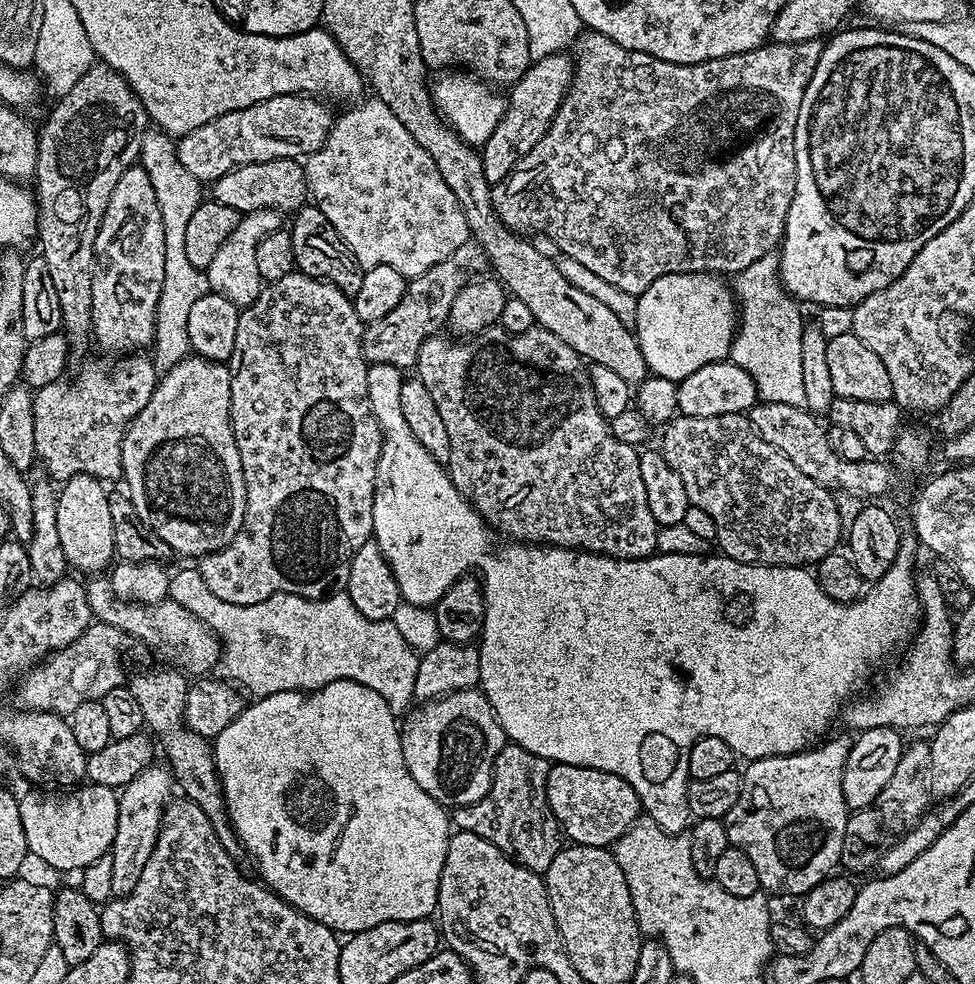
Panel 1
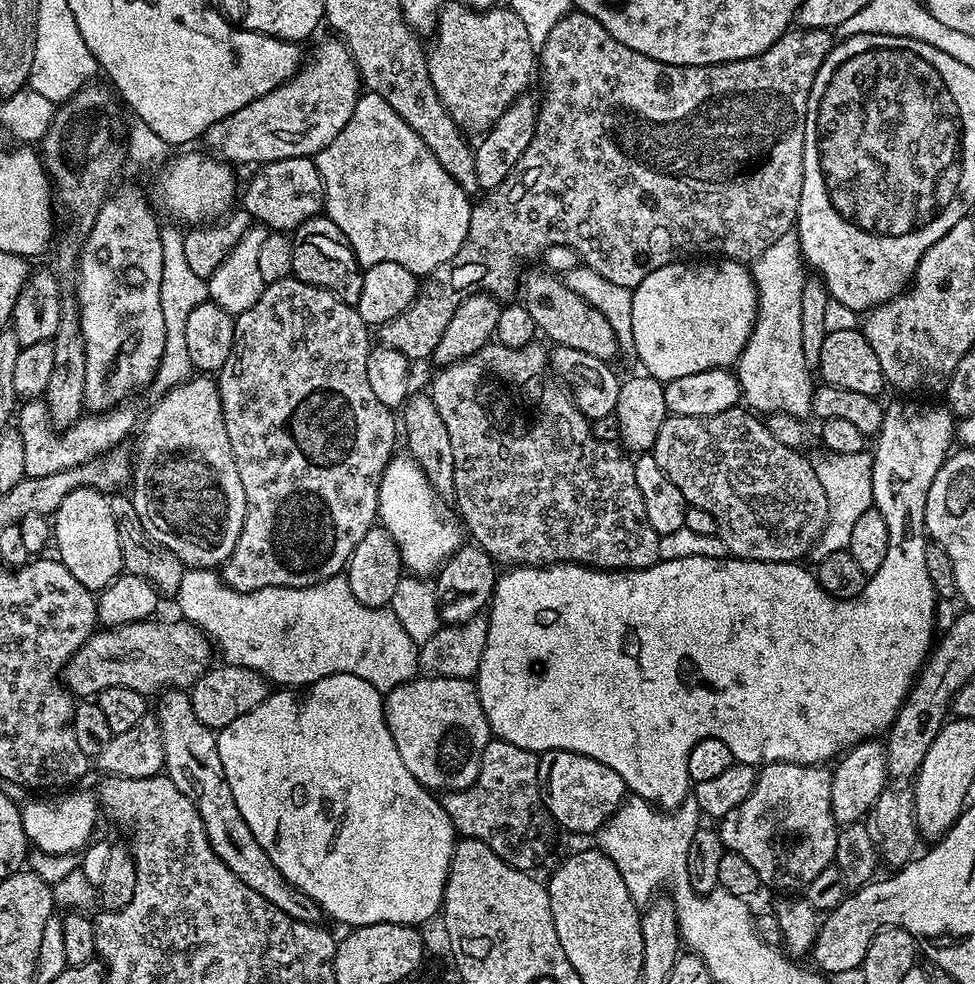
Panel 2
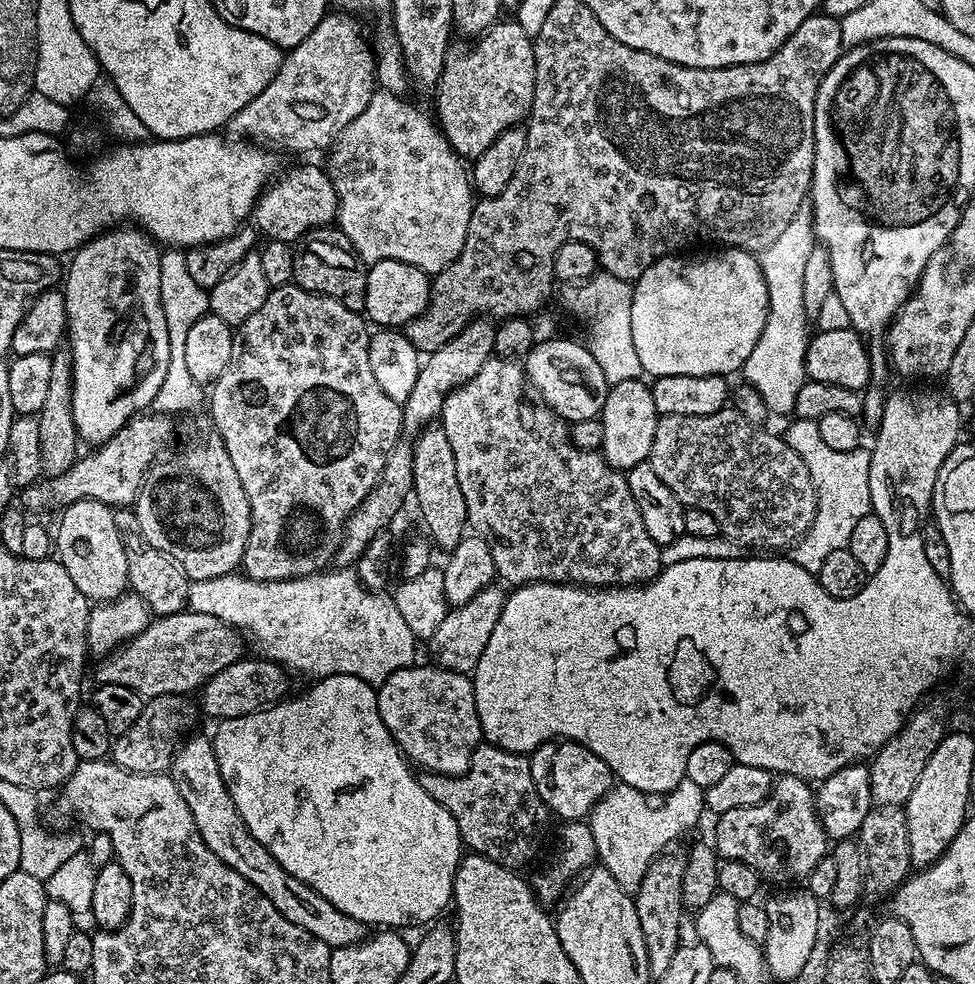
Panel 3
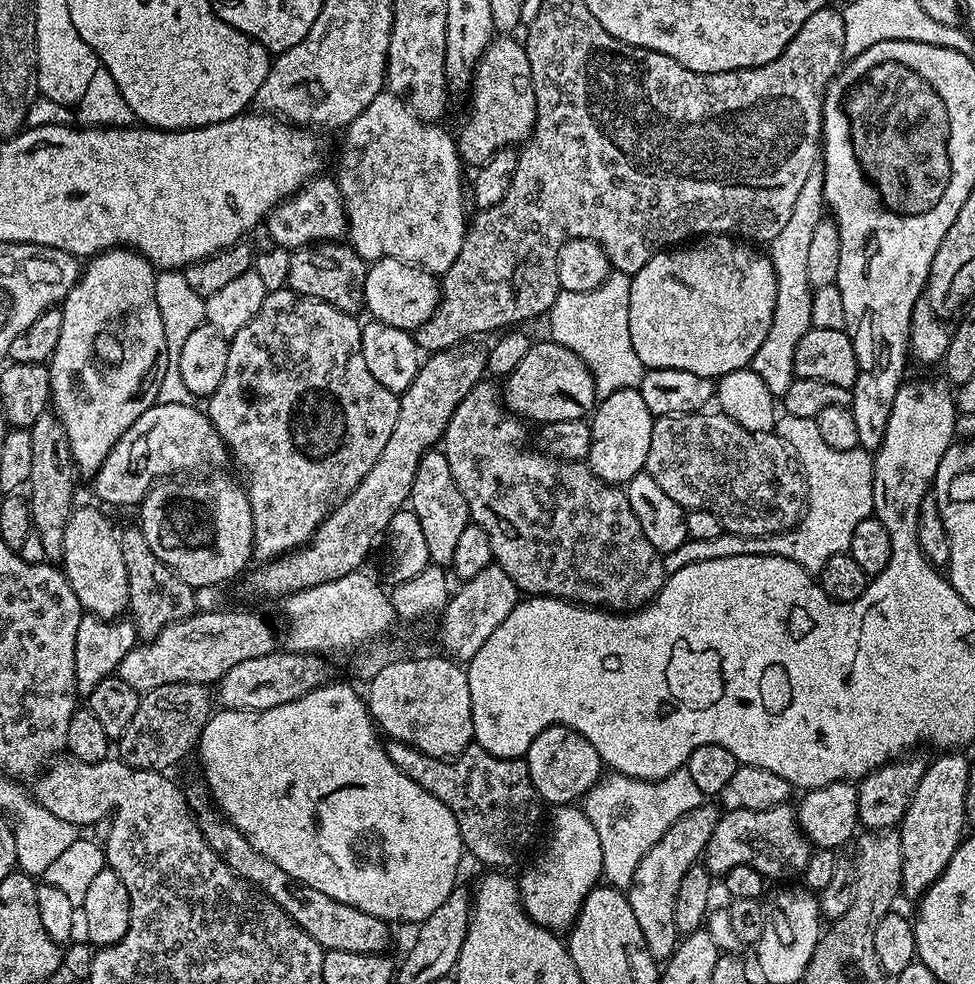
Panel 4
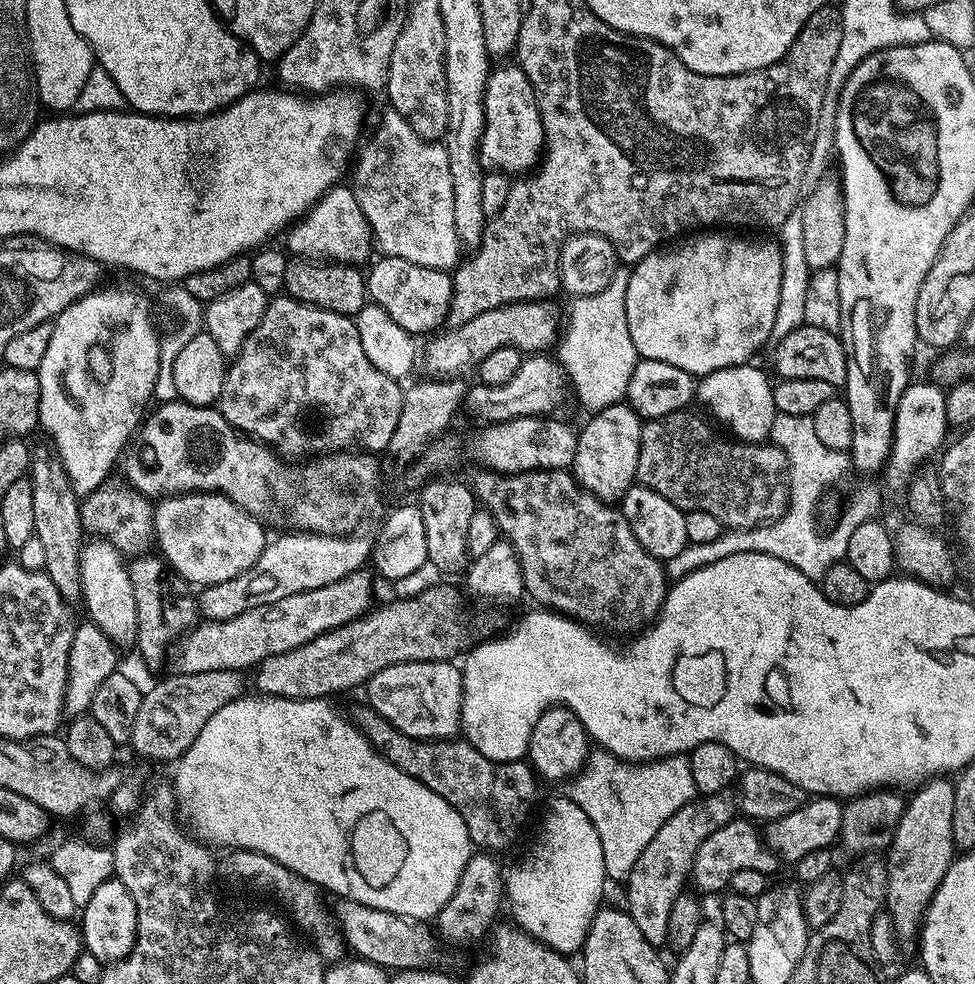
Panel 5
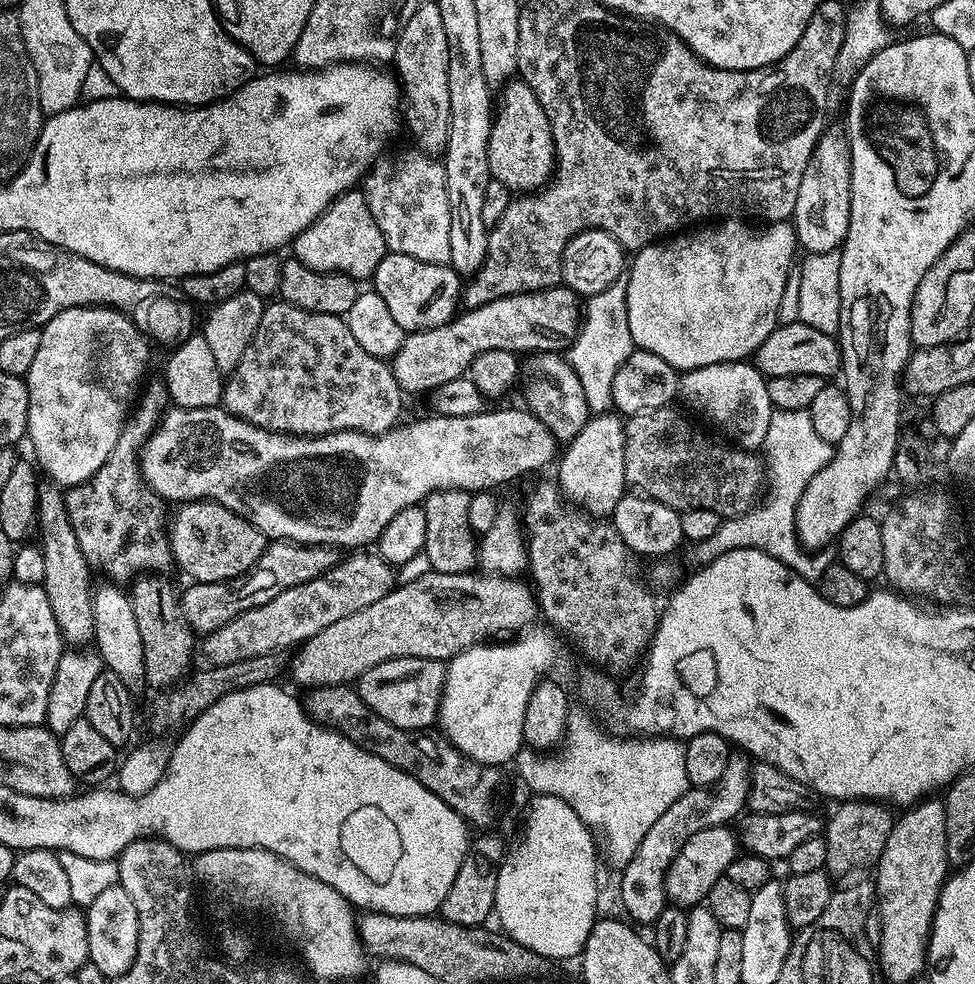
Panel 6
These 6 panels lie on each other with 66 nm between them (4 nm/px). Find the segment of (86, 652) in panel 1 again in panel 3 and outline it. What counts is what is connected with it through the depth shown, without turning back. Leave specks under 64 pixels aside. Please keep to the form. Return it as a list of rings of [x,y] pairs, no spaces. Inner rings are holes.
[[[191,610],[153,619],[141,633],[103,657],[96,668],[97,685],[130,686],[138,695],[185,695],[204,687],[212,676],[245,655],[243,635],[210,614]]]

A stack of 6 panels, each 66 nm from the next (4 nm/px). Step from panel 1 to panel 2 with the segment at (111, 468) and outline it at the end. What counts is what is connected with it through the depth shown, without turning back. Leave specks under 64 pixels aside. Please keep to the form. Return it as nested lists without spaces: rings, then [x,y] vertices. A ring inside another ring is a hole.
[[[43,399],[23,401],[19,405],[14,417],[14,427],[20,433],[22,447],[24,447],[23,453],[26,462],[26,468],[24,470],[25,477],[33,476],[34,478],[42,478],[46,474],[58,474],[62,470],[70,470],[74,466],[82,466],[94,458],[103,456],[111,448],[123,445],[125,443],[124,439],[131,434],[132,427],[135,424],[137,427],[138,424],[138,416],[136,420],[136,412],[130,405],[131,403],[125,402],[116,405],[115,408],[109,408],[106,412],[81,415],[76,423],[71,424],[68,428],[59,432],[52,426],[52,419],[48,413],[48,405],[44,403]]]

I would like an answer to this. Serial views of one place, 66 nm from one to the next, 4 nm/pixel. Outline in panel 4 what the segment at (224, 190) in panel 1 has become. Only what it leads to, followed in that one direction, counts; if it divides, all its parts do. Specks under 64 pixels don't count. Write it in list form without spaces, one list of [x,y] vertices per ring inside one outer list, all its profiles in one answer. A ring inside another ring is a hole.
[[[317,175],[308,181],[303,188],[296,191],[295,196],[283,200],[277,207],[272,209],[266,217],[266,228],[268,224],[268,232],[272,235],[271,243],[273,245],[295,250],[297,248],[307,248],[309,246],[319,245],[321,242],[340,242],[345,239],[346,233],[349,231],[348,211],[344,209],[344,199],[340,193],[340,188],[336,185],[335,179],[331,175]]]

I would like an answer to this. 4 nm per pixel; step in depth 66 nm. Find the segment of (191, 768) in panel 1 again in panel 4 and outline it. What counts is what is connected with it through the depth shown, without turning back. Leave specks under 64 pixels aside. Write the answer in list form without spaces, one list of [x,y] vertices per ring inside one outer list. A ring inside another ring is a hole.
[[[197,778],[189,788],[183,789],[183,793],[188,799],[188,807],[192,809],[192,815],[196,818],[196,824],[199,826],[201,834],[204,835],[204,840],[212,847],[214,854],[218,854],[218,858],[222,858],[222,862],[229,864],[232,871],[247,880],[253,888],[259,888],[260,891],[267,894],[300,929],[306,934],[310,934],[310,938],[314,938],[314,942],[318,942],[321,948],[330,952],[349,952],[363,956],[376,956],[389,951],[388,943],[392,940],[392,932],[388,929],[391,928],[389,921],[378,918],[374,914],[366,914],[366,910],[358,910],[346,902],[338,902],[313,888],[297,886],[288,877],[286,870],[282,870],[270,858],[261,854],[234,825],[228,823],[227,819],[218,811],[217,805],[212,799],[212,793],[203,779]]]

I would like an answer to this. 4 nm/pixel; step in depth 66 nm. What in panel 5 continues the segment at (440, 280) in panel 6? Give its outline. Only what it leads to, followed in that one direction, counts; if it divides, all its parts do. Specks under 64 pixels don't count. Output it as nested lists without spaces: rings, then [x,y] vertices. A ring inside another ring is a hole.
[[[381,255],[379,259],[366,272],[371,303],[382,306],[382,310],[386,310],[386,314],[402,326],[402,330],[413,334],[435,333],[439,329],[436,327],[448,319],[448,307],[452,301],[451,275],[442,268],[427,268],[406,262],[406,258]]]

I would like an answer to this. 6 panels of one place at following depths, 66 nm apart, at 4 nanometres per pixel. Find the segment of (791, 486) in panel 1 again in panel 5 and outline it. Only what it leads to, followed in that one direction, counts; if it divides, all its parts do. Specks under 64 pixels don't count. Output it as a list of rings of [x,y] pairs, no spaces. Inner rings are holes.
[[[692,410],[649,419],[643,429],[636,480],[658,490],[662,498],[670,498],[684,513],[706,510],[731,530],[758,528],[781,509],[789,509],[790,495],[784,489],[783,476],[788,459],[779,444],[752,444],[715,432]]]

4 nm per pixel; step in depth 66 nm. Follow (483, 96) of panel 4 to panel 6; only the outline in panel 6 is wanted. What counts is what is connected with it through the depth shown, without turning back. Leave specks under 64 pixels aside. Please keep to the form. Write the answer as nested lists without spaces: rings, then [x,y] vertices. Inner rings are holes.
[[[509,79],[499,91],[488,139],[488,171],[491,179],[502,182],[516,194],[541,189],[551,177],[556,159],[550,122],[534,90],[530,90],[523,80]]]

